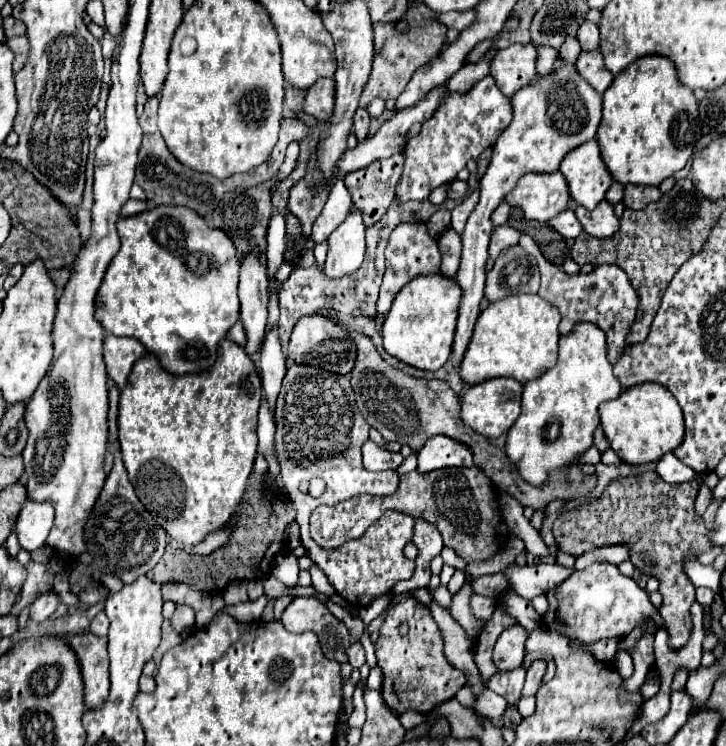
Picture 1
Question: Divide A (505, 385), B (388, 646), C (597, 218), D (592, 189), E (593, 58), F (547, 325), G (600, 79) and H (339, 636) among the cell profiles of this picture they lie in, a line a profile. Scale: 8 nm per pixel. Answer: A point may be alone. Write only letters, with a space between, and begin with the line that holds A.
A
B
C
D
E G
F
H

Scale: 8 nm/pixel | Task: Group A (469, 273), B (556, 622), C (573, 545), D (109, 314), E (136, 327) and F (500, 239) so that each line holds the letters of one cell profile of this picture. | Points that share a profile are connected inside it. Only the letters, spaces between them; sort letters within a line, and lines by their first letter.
A
B
C
D E
F

